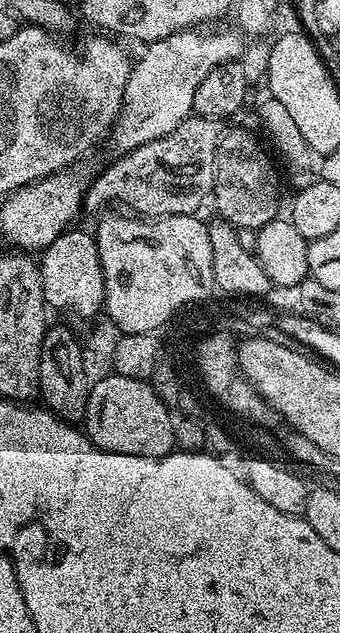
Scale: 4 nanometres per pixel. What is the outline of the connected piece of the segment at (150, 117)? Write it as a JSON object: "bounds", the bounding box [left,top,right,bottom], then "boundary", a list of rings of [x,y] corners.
{"bounds":[111,27,245,151],"boundary":[[[205,27],[200,31],[197,29],[183,29],[181,32],[175,35],[167,35],[167,39],[159,39],[158,41],[148,42],[144,46],[145,54],[141,58],[134,60],[132,62],[131,68],[129,70],[129,78],[127,79],[127,87],[125,88],[125,94],[123,95],[123,103],[121,104],[121,114],[117,116],[117,121],[113,124],[111,130],[111,142],[117,148],[117,151],[128,151],[137,145],[142,145],[143,143],[151,143],[155,139],[159,139],[163,135],[171,135],[171,131],[175,131],[175,127],[179,127],[179,123],[183,123],[187,120],[193,113],[193,104],[195,103],[195,90],[199,87],[199,83],[203,83],[204,77],[206,75],[211,75],[211,71],[215,67],[220,65],[226,65],[229,61],[238,60],[242,55],[241,52],[245,49],[245,41],[236,33],[233,29],[217,29],[221,27]]]}

